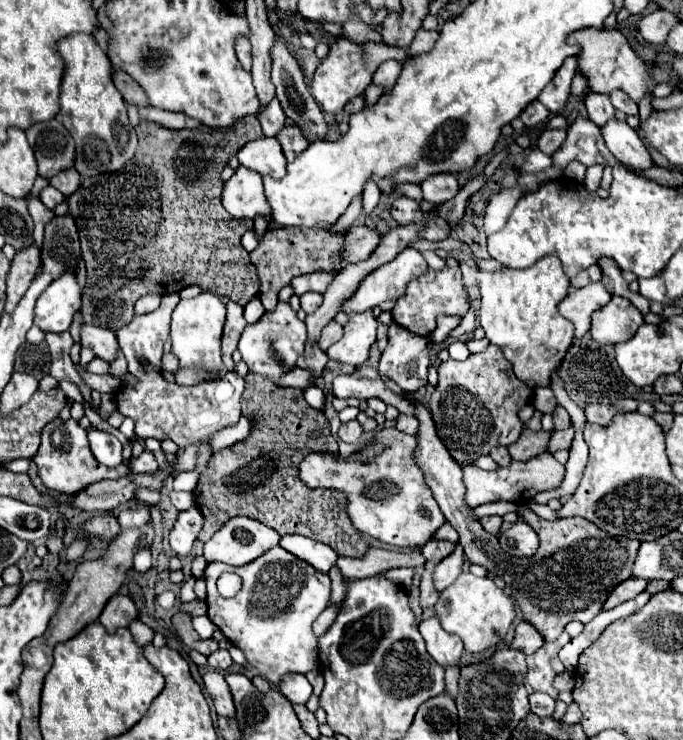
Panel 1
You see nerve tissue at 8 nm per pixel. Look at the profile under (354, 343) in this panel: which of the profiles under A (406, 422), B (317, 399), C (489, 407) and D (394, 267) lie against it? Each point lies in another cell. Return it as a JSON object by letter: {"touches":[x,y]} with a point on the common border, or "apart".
{"A":"apart","B":"apart","C":"apart","D":{"touches":[359,312]}}

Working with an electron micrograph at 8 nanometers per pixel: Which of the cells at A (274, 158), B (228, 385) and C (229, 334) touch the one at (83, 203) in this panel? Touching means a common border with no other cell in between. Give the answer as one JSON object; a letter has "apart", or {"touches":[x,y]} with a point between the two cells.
{"A":{"touches":[247,142]},"B":{"touches":[125,324]},"C":{"touches":[235,301]}}

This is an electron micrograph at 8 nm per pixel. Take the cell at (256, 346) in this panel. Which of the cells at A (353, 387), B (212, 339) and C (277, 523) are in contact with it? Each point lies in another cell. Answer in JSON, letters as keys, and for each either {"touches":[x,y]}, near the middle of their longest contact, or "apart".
{"A":"apart","B":"apart","C":{"touches":[264,377]}}

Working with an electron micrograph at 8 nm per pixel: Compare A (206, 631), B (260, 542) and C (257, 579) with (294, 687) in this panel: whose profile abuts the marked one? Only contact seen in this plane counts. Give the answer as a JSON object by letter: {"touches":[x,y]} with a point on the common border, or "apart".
{"A":"apart","B":"apart","C":{"touches":[289,673]}}

